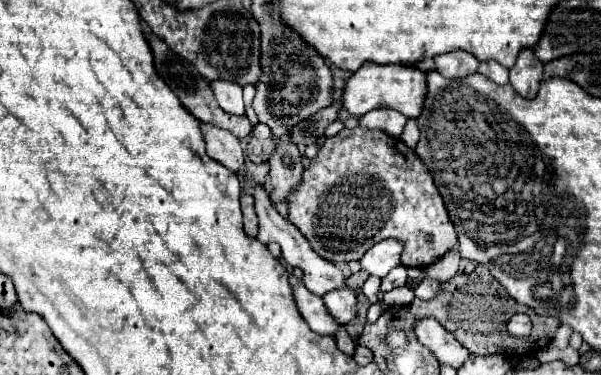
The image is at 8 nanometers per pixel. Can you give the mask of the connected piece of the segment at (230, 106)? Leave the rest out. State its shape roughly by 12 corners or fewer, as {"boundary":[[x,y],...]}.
{"boundary":[[209,81],[223,111],[245,115],[241,85]]}

